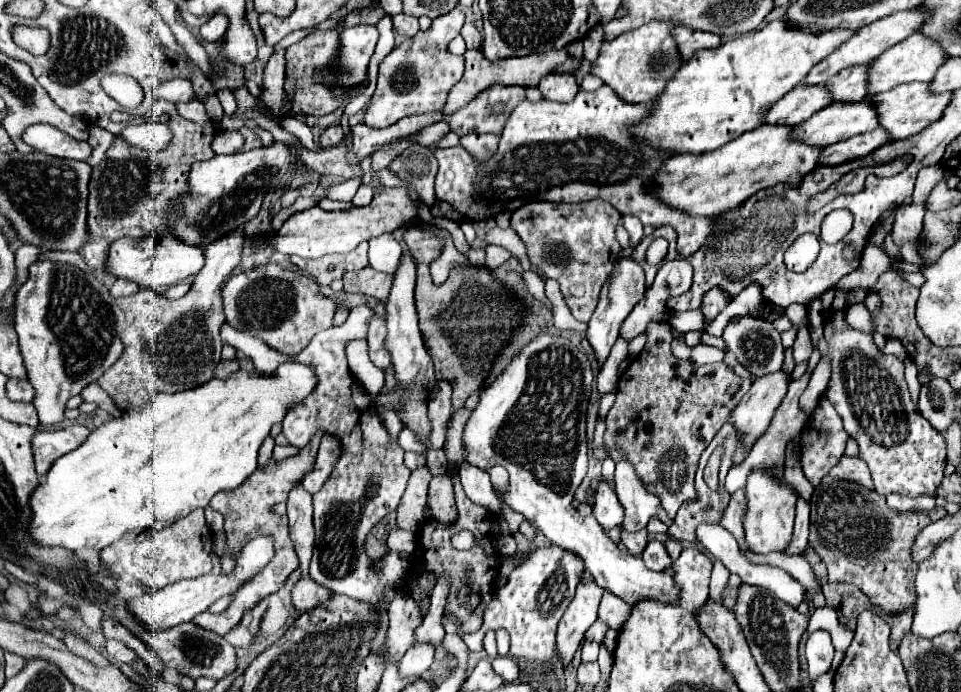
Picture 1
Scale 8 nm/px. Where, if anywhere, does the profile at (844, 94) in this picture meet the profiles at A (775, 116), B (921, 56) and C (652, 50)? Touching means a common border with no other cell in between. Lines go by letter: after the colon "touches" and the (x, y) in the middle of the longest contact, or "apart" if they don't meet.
A: touches (830, 92)
B: touches (867, 78)
C: apart

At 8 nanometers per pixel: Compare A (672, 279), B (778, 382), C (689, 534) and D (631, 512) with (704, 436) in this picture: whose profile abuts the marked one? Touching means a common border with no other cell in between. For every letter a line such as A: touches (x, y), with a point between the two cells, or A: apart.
A: touches (652, 321)
B: touches (744, 395)
C: touches (697, 467)
D: touches (646, 487)

